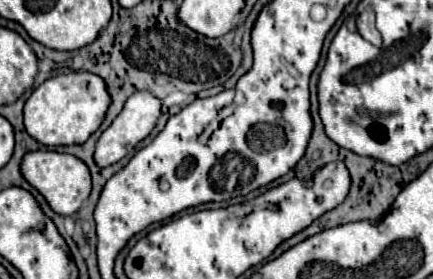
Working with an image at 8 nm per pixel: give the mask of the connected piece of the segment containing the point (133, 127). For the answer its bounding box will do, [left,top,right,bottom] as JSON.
[95,91,161,167]

